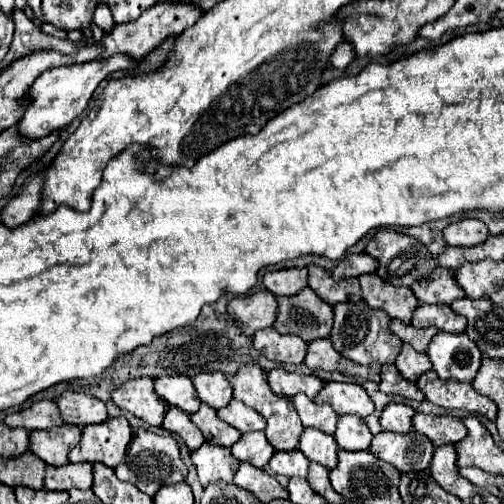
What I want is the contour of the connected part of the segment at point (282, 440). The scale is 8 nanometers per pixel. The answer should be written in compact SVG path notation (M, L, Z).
M240 365L238 371L230 377L230 383L234 387L234 397L242 403L246 403L248 407L256 409L264 419L266 419L266 439L270 441L270 445L276 449L276 451L292 451L296 449L296 443L300 439L300 433L304 429L292 401L288 397L278 397L270 391L268 387L268 381L266 381L266 373L258 367L258 365Z

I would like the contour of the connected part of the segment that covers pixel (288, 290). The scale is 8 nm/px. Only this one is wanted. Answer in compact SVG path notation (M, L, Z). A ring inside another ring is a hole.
M292 267L292 269L280 269L280 271L272 271L272 273L266 273L262 283L264 287L274 293L276 297L278 295L294 295L298 293L300 289L304 289L308 283L308 269L302 267Z

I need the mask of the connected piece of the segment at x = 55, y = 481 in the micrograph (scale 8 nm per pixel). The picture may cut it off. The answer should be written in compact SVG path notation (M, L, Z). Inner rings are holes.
M68 463L64 467L48 467L44 487L50 491L90 489L92 487L92 465L90 463Z

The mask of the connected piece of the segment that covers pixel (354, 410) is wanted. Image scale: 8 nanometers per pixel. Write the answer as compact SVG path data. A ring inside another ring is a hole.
M326 383L322 391L314 397L316 403L328 403L338 415L358 415L366 417L374 411L374 403L356 383Z

